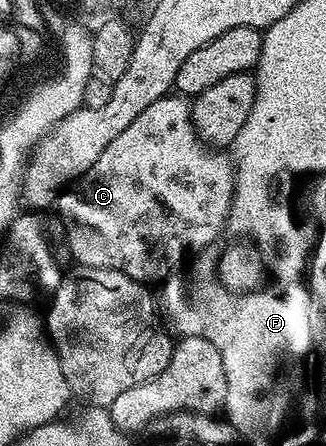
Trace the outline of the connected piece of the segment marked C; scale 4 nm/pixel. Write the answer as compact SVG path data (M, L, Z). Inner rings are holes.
M166 96L155 100L155 104L151 104L151 108L146 108L143 112L139 112L139 116L135 116L135 120L131 120L131 124L127 124L127 128L123 128L123 132L119 132L119 136L115 136L115 140L111 140L111 144L107 144L107 149L99 155L99 160L95 160L95 164L91 164L91 168L87 168L85 175L82 178L78 178L72 186L58 194L55 210L61 213L59 222L63 227L63 242L67 247L68 253L69 250L73 253L74 263L77 266L107 268L115 272L123 272L127 277L134 278L135 281L142 284L150 284L149 282L157 281L157 283L160 283L174 273L182 265L181 258L186 257L185 259L188 259L198 252L205 252L210 249L209 245L220 236L221 230L223 234L223 231L226 229L232 199L232 157L220 149L208 146L197 135L193 127L193 111L190 103L184 97Z

